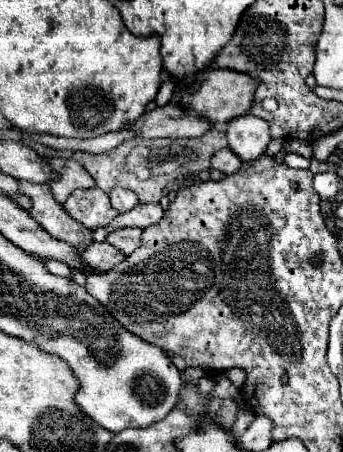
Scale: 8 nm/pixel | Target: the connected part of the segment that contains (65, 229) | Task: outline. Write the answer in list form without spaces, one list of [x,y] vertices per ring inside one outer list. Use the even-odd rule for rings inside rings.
[[[18,182],[22,194],[32,202],[28,214],[56,240],[64,240],[76,248],[86,248],[90,244],[90,230],[84,228],[78,220],[70,218],[62,204],[58,204],[50,192],[48,184]]]

